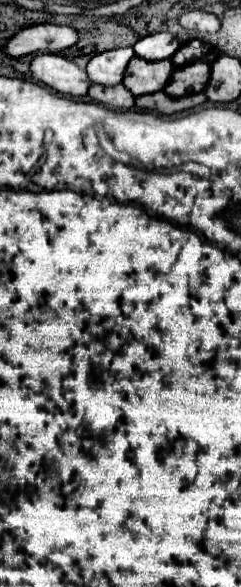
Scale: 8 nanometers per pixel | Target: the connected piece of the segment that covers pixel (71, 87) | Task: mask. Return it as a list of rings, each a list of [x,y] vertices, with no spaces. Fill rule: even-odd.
[[[38,54],[30,62],[30,70],[34,78],[60,94],[84,96],[88,92],[88,86],[92,84],[84,70],[56,54]]]

